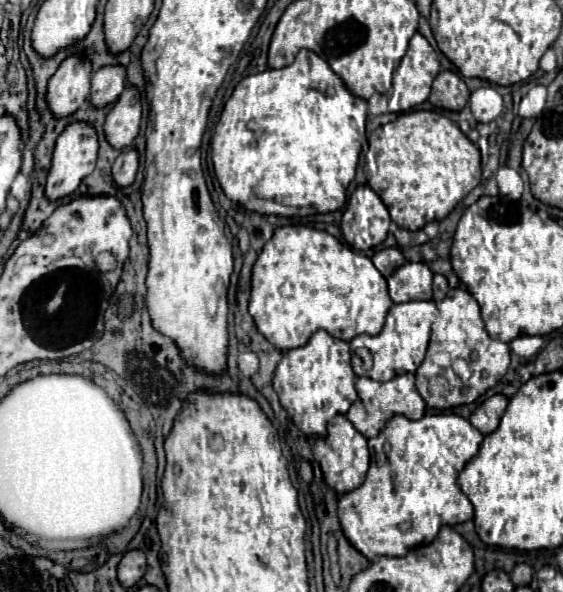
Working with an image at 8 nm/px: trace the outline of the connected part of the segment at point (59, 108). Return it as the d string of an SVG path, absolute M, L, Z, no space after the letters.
M70 56L60 64L46 90L48 110L56 120L72 116L88 100L90 76L92 68L86 58Z

